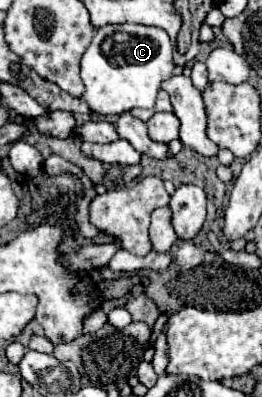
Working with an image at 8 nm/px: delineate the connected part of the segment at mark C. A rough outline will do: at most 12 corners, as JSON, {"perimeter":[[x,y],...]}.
{"perimeter":[[96,28],[80,62],[100,116],[150,108],[174,74],[164,30]]}

